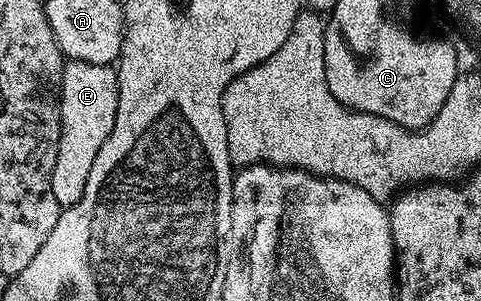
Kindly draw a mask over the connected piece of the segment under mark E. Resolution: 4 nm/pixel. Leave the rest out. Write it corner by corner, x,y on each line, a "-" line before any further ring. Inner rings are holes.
69,60
64,67
60,84
60,142
58,159
54,159
52,186
54,199
61,207
78,203
86,191
86,179
90,179
90,167
98,155
98,147
106,143
114,127
118,111
118,83
112,65
99,65
85,61

